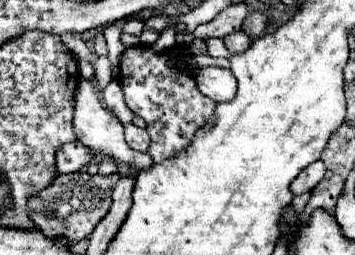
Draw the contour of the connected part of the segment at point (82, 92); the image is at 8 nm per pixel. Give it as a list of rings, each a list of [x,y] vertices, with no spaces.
[[[80,80],[80,84],[76,84],[74,88],[74,132],[78,136],[78,140],[82,144],[86,144],[88,148],[92,148],[94,152],[104,152],[106,156],[114,158],[116,162],[126,162],[128,166],[136,168],[136,170],[142,170],[142,168],[148,168],[152,164],[152,158],[150,154],[142,154],[142,152],[134,152],[126,140],[124,140],[124,126],[120,124],[120,120],[110,114],[100,102],[100,94],[98,94],[98,88],[90,82],[90,80]]]

